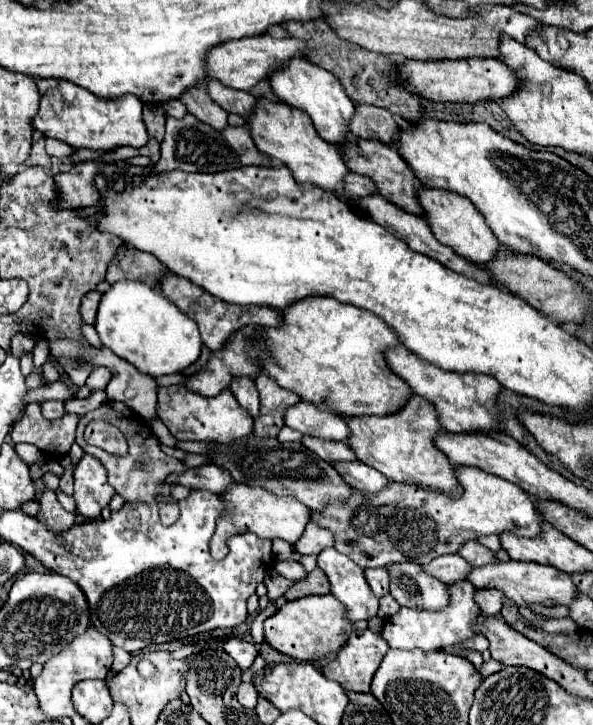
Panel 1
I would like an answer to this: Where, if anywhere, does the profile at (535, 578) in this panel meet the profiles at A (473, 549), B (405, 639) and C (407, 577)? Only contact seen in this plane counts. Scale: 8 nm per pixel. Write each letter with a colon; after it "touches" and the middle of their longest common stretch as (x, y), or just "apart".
A: touches (485, 563)
B: touches (471, 582)
C: apart

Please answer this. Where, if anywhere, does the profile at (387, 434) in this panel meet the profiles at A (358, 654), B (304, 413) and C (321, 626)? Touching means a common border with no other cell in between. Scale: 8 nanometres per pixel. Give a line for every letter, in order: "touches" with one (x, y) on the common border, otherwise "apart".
A: apart
B: touches (348, 428)
C: apart

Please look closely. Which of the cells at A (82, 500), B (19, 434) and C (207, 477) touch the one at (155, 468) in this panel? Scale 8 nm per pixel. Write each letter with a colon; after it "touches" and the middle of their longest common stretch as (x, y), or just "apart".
A: touches (104, 467)
B: touches (75, 429)
C: touches (173, 473)

